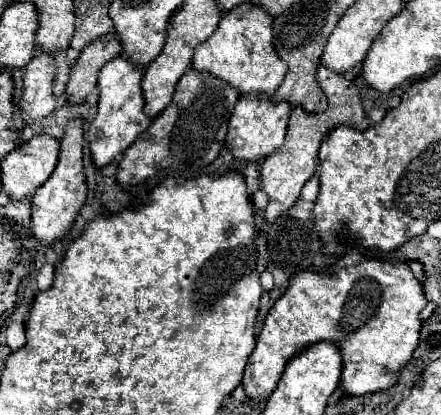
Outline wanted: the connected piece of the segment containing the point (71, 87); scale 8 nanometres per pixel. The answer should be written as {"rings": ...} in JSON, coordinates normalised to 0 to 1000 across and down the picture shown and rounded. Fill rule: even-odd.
{"rings":[[[249,75],[236,89],[213,94],[200,113],[190,113],[186,133],[177,137],[172,157],[159,171],[159,195],[150,210],[150,229],[154,243],[168,248],[186,248],[204,219],[218,210],[222,195],[222,171],[263,133],[277,128],[277,99],[272,89]]]}

